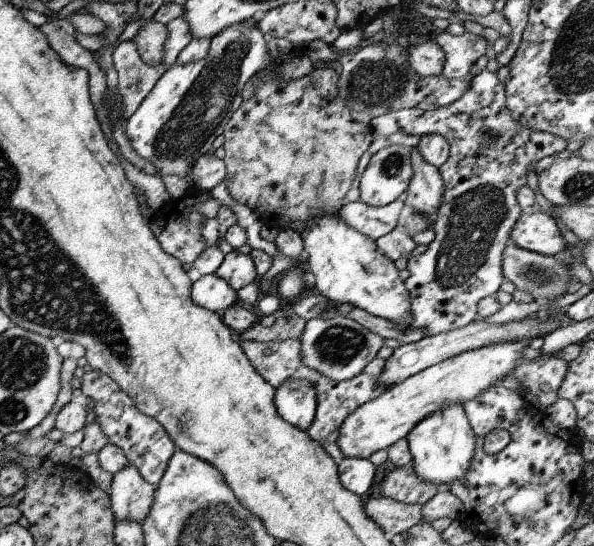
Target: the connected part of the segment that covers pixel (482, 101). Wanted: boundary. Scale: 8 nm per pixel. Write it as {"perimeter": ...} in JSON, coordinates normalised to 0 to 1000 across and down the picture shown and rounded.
{"perimeter":[[[815,126],[791,145],[785,172],[768,179],[758,194],[709,205],[700,198],[684,198],[628,214],[620,231],[630,249],[655,249],[663,242],[673,245],[737,245],[756,269],[751,297],[736,308],[747,352],[734,399],[724,418],[731,421],[731,440],[717,451],[717,458],[704,469],[687,474],[684,493],[687,509],[680,513],[680,527],[687,535],[687,571],[694,579],[687,603],[710,604],[714,617],[756,608],[778,601],[798,588],[801,564],[811,546],[833,540],[847,518],[842,495],[842,469],[848,458],[862,414],[875,396],[875,377],[869,366],[869,348],[886,341],[887,313],[906,293],[951,275],[956,256],[948,256],[919,242],[899,242],[859,216],[850,194],[852,168],[848,154],[840,150],[833,134]]]}

